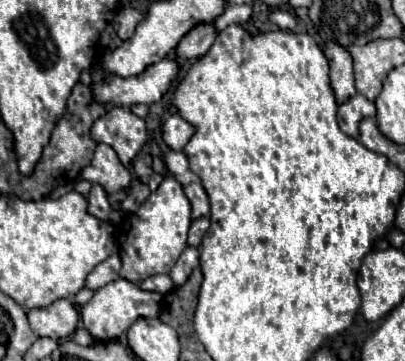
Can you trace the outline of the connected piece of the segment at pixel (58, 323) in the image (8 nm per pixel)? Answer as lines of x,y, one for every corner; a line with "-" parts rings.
59,299
43,309
31,309
27,317
37,337
51,337
55,341
73,335
79,323
79,313
71,299

